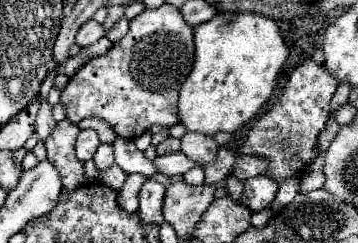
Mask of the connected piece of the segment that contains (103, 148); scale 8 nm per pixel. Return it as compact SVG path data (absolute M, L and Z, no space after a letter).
M102 143L102 145L98 147L96 155L94 155L94 163L96 163L98 171L112 167L112 165L114 165L114 149L112 149L112 145Z

